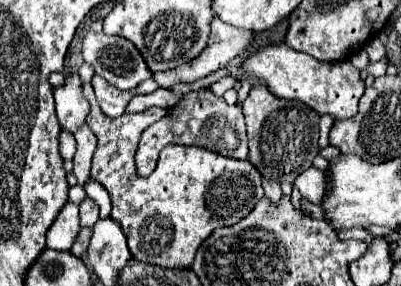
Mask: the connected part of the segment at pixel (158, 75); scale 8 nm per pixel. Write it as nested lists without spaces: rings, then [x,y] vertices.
[[[215,18],[211,22],[211,36],[207,48],[191,62],[185,62],[173,70],[155,72],[153,80],[159,84],[159,88],[171,90],[179,82],[187,84],[205,78],[207,74],[227,66],[235,56],[243,54],[253,44],[253,40],[253,32],[231,28],[229,24],[223,24],[219,18]]]

